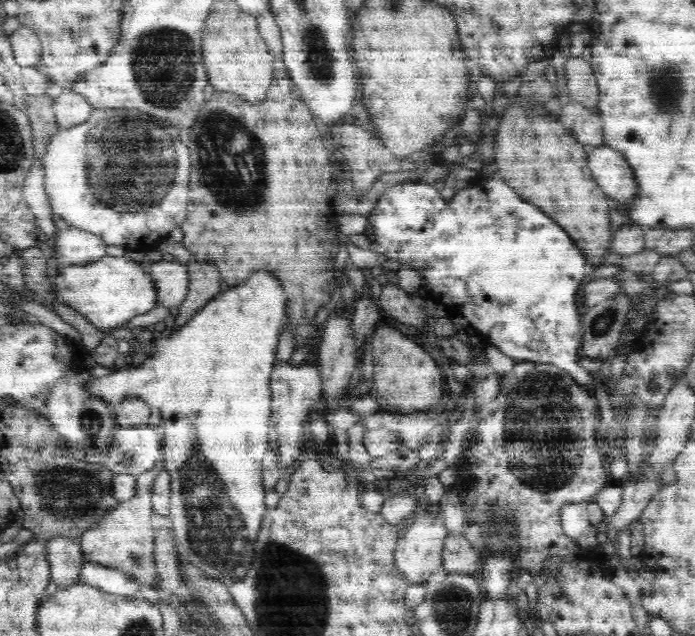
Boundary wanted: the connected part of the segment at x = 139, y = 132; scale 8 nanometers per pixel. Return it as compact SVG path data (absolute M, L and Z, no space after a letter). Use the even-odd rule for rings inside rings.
M138 107L92 109L90 118L87 118L84 122L60 129L60 132L54 134L47 146L41 169L44 177L44 190L51 204L52 212L59 214L68 225L74 225L100 235L107 245L121 245L125 251L133 250L134 252L144 253L156 249L160 243L167 240L168 234L173 228L181 226L188 214L190 152L188 152L189 148L184 142L186 142L184 134L180 133L176 126L170 124L170 121L138 109Z

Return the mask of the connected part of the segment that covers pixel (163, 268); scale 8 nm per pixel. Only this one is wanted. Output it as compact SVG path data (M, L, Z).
M164 259L153 262L149 277L157 294L157 302L168 308L179 306L189 283L187 264Z

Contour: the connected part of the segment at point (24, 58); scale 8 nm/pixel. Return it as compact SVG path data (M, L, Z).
M21 24L9 37L16 62L21 67L34 67L41 59L41 42L38 33L29 26Z

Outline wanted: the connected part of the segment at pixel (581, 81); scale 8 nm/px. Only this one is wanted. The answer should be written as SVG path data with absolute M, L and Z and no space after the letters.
M570 57L565 64L567 94L571 102L582 105L582 108L599 112L600 102L598 81L594 78L589 61L583 58Z

